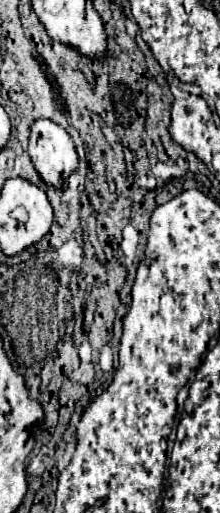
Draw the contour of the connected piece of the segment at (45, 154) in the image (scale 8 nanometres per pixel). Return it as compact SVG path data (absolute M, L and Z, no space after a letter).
M37 119L33 123L29 155L45 185L55 189L65 187L69 175L77 171L77 151L71 137L49 119Z

